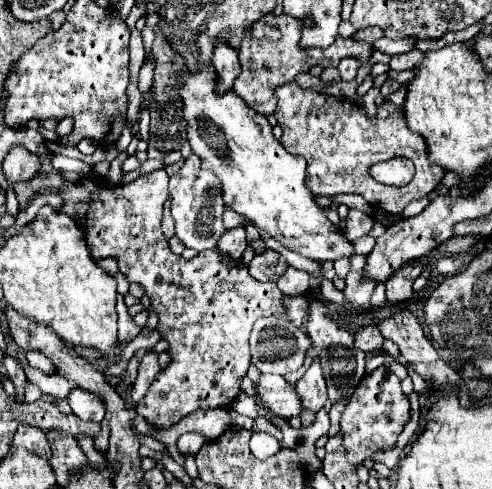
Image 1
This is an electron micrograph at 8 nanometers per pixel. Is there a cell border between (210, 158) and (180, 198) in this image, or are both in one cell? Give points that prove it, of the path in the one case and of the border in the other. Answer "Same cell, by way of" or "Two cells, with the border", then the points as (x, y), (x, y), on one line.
Two cells, with the border (193, 153), (195, 153), (198, 156), (198, 159), (200, 159), (201, 168), (203, 170), (212, 172), (220, 180), (222, 197), (226, 205)

